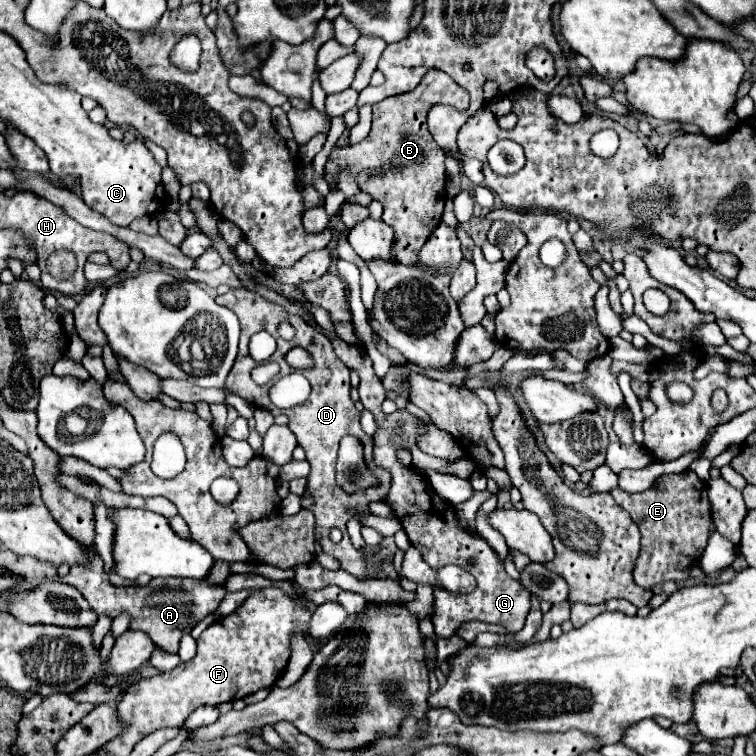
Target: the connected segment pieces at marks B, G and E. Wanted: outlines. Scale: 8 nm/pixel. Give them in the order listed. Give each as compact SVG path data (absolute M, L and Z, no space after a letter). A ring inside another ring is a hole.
M432 68L412 92L404 92L400 96L378 102L372 108L370 134L354 146L334 148L326 162L324 176L340 172L352 174L360 190L384 206L382 220L390 224L396 236L392 244L392 256L402 264L416 264L420 248L432 230L440 224L446 200L446 154L432 140L432 134L426 126L426 114L434 104L450 104L456 110L466 110L468 100L470 96L464 88L460 88L448 74Z
M406 408L388 414L388 420L384 420L384 424L378 424L378 430L374 434L374 464L386 468L392 474L392 484L384 502L392 508L394 516L402 522L402 528L406 530L412 546L416 546L422 552L422 558L428 562L428 566L440 570L446 564L456 564L466 568L476 578L474 592L464 596L456 596L454 592L444 592L442 588L434 588L432 622L436 634L440 638L450 638L454 636L456 628L468 620L492 622L506 628L506 632L520 632L524 628L524 620L530 610L528 590L520 588L518 580L506 574L504 562L482 536L460 526L454 506L432 490L426 476L420 474L414 466L400 464L396 456L396 450L410 450L412 446L416 446L416 438L412 438L410 432L412 430L420 432L420 424L422 420L412 416ZM394 424L404 424L402 438L394 436Z
M692 470L680 474L660 476L650 490L642 494L630 494L614 488L612 498L620 504L642 532L642 548L634 568L634 580L644 590L666 580L688 580L686 568L698 562L702 550L706 548L708 530L714 528L710 514L710 500L706 492L706 482L702 482Z

